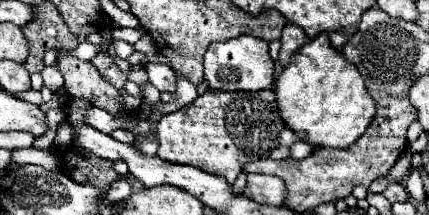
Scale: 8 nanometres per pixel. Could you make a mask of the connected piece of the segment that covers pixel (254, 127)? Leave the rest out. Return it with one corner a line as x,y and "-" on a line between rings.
207,90
187,108
165,114
157,124
157,156
175,164
189,164
207,174
225,176
231,184
241,168
251,160
267,158
279,146
279,134
285,128
273,90
259,92
221,92

